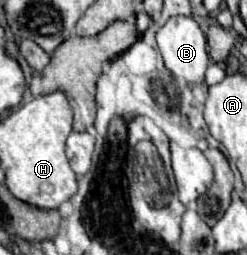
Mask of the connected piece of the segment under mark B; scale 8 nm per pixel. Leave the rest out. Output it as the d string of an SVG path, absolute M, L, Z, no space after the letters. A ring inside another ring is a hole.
M171 17L159 31L157 31L157 47L163 57L165 67L173 73L175 79L185 81L185 83L203 83L205 79L205 69L209 63L207 55L207 37L201 31L199 23L193 17Z

